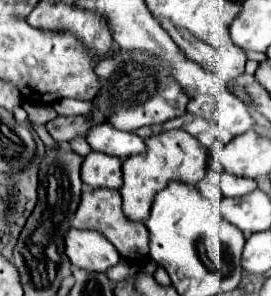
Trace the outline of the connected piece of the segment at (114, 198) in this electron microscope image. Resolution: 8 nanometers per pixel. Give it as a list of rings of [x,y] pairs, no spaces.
[[[84,188],[82,202],[78,206],[78,212],[72,220],[72,228],[82,230],[96,230],[104,234],[120,252],[122,258],[126,258],[132,264],[142,264],[148,258],[148,228],[144,222],[132,222],[122,212],[122,196],[120,190],[106,190],[106,188]]]

